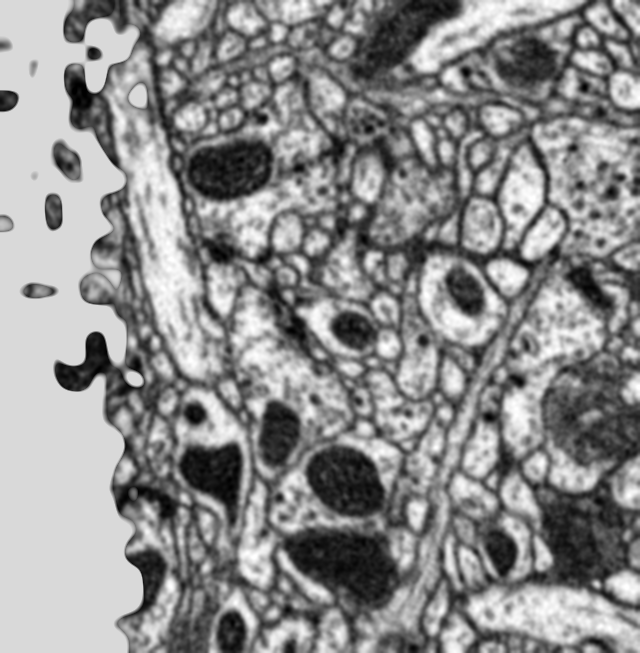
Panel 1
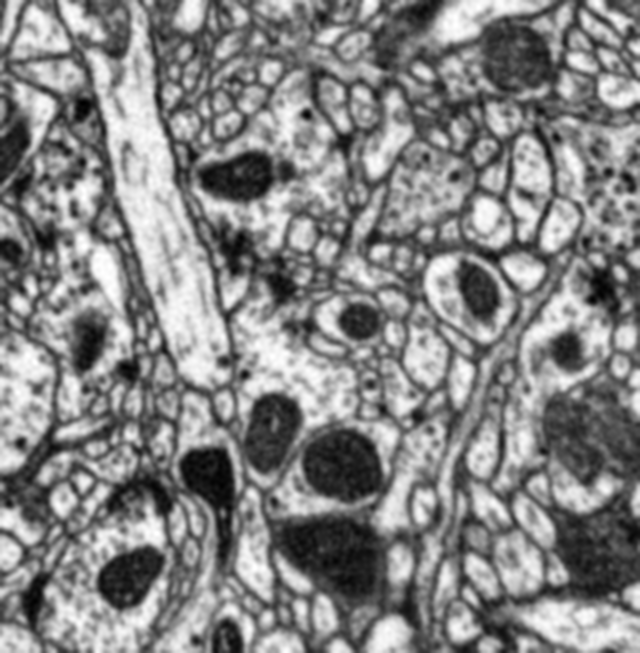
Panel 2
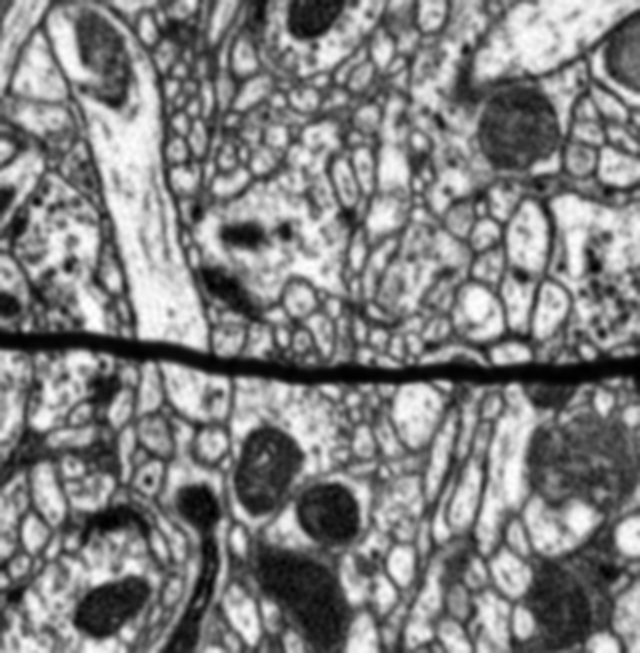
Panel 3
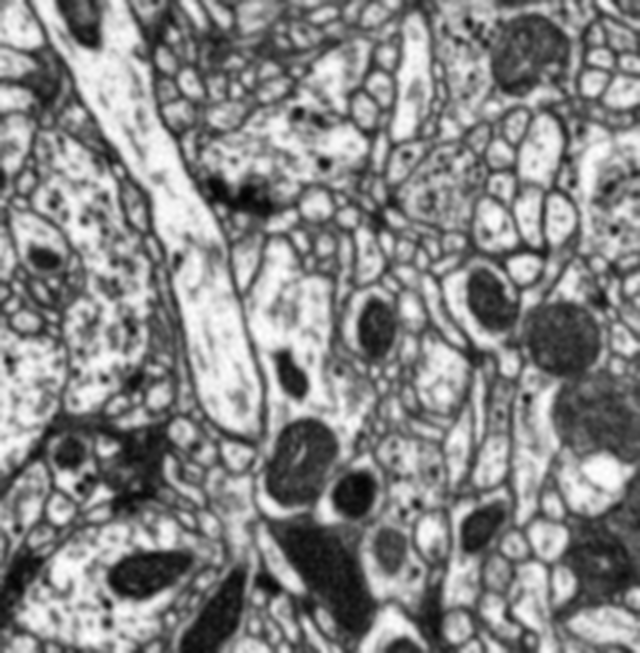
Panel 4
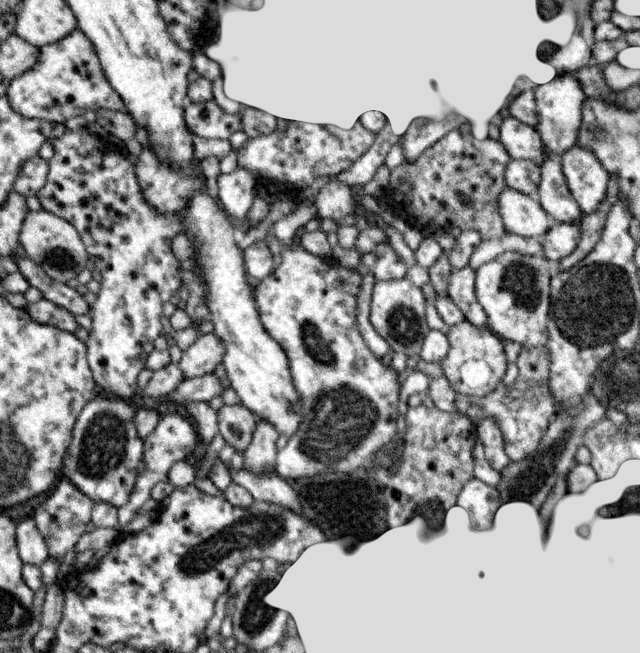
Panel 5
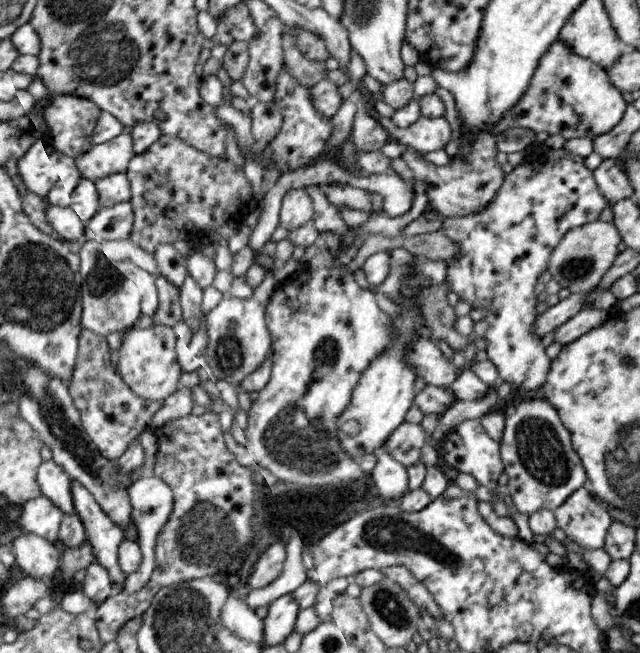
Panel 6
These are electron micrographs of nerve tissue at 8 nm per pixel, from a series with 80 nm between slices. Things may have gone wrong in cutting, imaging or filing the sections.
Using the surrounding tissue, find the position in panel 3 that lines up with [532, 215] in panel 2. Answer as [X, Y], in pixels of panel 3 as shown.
[520, 301]

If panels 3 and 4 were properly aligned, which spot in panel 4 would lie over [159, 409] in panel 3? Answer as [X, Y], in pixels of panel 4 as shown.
[187, 409]

